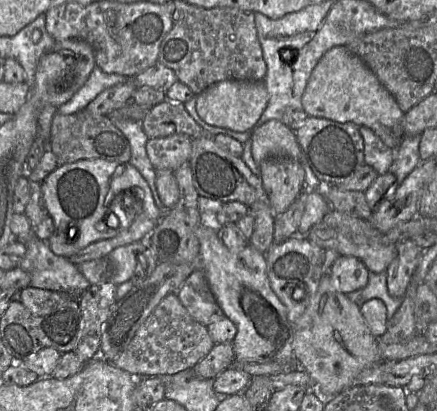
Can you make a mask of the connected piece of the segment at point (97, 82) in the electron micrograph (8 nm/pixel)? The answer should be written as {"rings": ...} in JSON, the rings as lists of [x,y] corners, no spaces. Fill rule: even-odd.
{"rings":[[[95,67],[83,86],[64,104],[58,107],[61,114],[69,115],[84,109],[99,93],[105,89],[132,79],[116,73],[103,72]]]}

